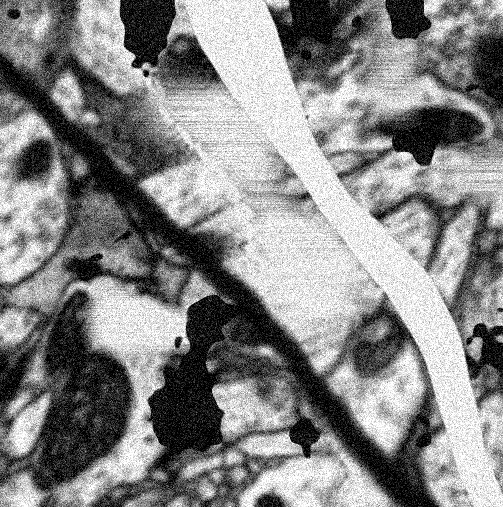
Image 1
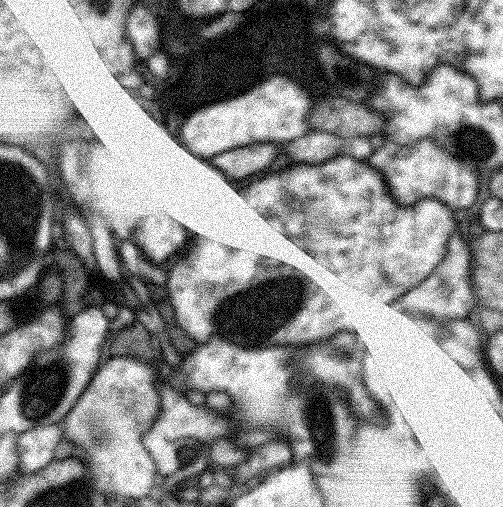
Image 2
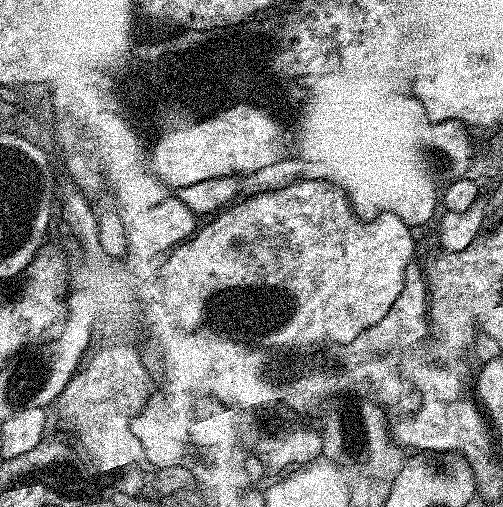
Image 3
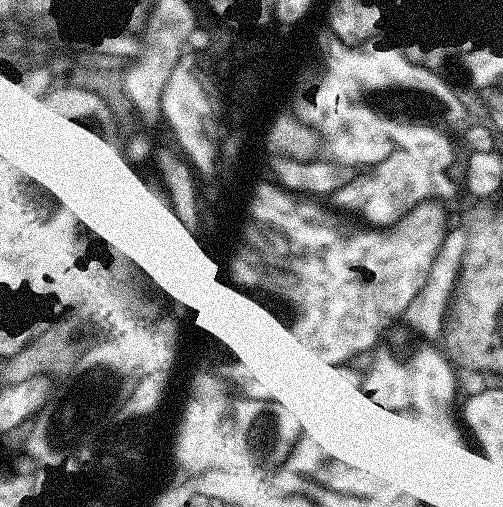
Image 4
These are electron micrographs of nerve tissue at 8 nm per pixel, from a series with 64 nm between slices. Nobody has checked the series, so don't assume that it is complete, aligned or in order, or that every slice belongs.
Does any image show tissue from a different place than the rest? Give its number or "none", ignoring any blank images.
none

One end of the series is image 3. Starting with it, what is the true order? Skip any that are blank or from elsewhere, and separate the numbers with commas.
3, 2, 4, 1

